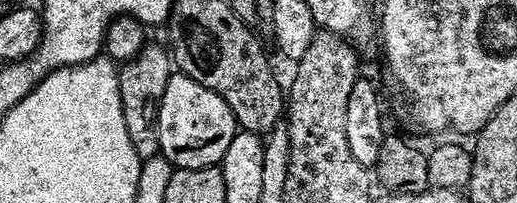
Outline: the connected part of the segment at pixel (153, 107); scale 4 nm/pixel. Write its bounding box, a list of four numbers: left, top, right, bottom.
[117,45,171,160]

